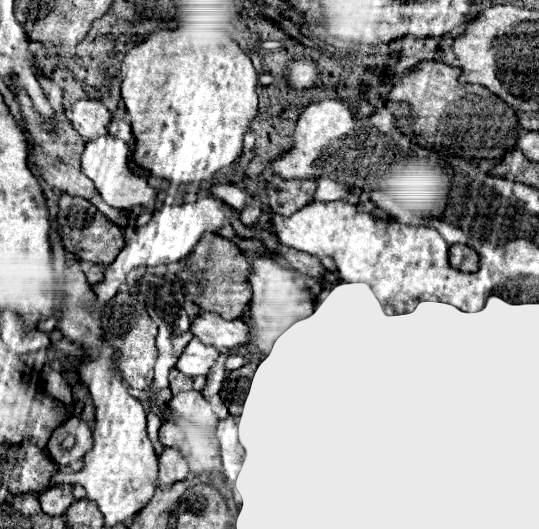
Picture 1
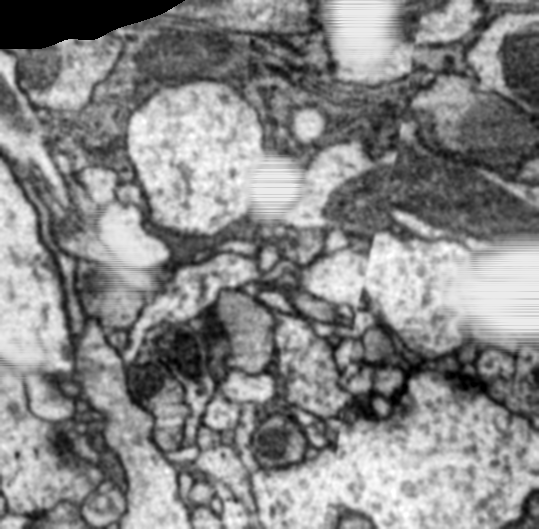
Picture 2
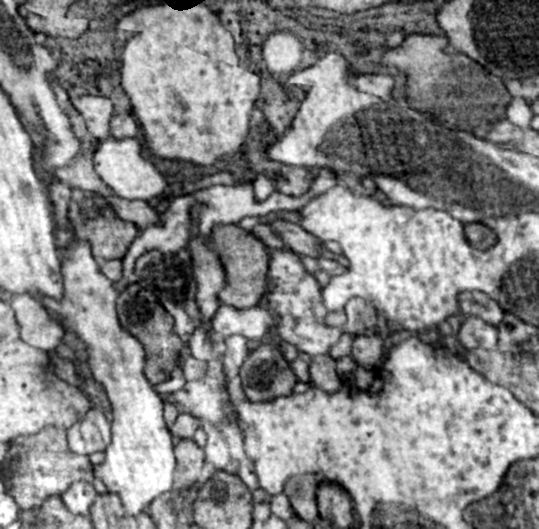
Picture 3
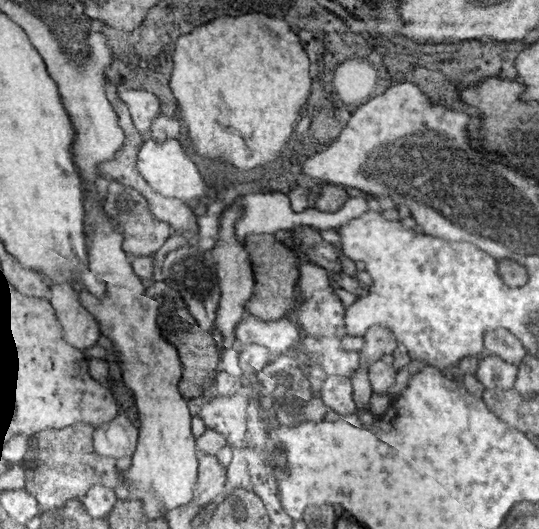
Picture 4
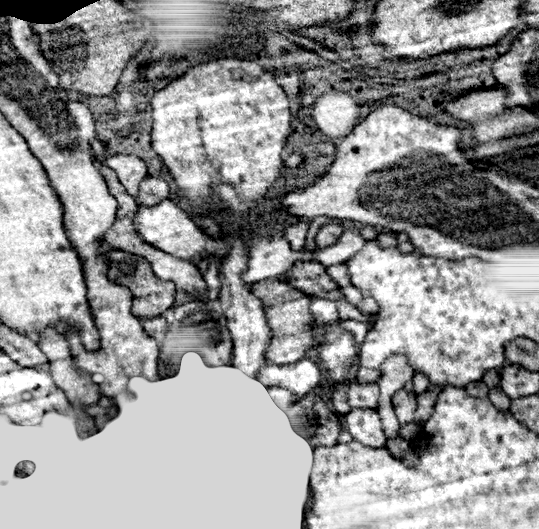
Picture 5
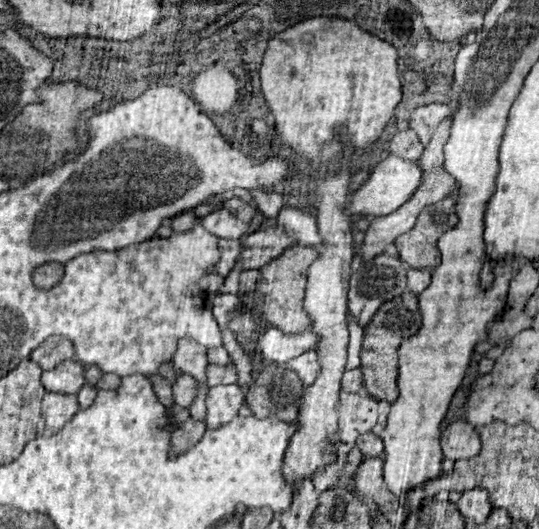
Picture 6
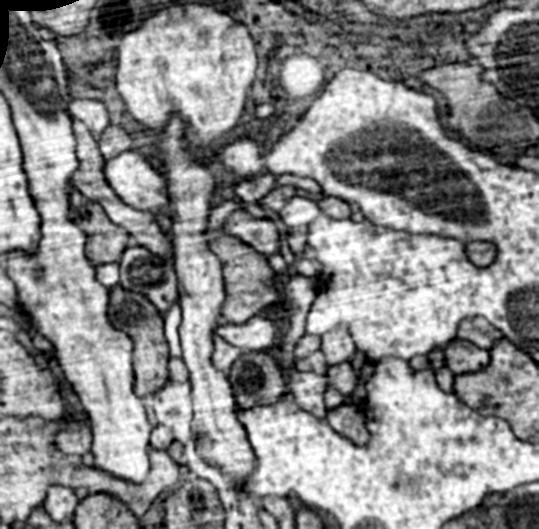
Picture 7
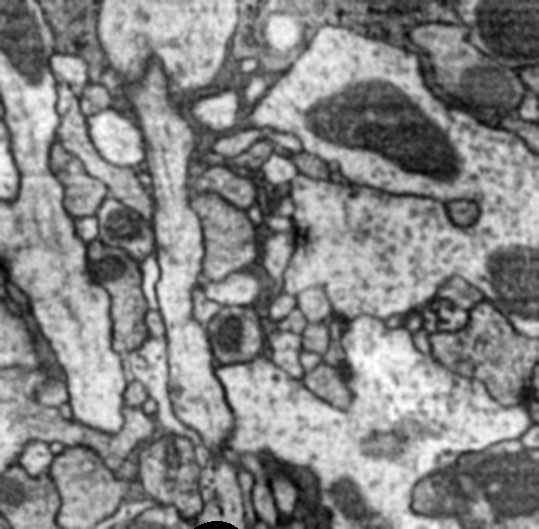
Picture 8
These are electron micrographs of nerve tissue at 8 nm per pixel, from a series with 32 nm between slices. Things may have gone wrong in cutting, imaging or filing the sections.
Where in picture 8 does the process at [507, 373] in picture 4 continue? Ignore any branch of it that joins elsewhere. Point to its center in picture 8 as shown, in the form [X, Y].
[439, 317]

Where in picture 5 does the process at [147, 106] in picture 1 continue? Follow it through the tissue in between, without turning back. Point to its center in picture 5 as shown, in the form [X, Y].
[221, 127]

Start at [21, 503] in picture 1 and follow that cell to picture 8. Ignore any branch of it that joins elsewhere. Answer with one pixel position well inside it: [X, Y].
[31, 504]

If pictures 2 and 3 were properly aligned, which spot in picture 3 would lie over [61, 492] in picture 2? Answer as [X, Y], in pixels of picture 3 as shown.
[47, 420]

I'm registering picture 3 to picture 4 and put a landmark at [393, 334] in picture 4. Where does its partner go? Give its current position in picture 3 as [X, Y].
[371, 308]

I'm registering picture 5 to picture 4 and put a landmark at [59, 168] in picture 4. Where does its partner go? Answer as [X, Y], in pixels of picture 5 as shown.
[56, 244]

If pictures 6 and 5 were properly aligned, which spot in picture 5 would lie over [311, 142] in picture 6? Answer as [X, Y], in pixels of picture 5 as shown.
[246, 177]

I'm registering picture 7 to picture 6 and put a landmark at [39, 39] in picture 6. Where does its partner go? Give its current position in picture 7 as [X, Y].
[475, 18]

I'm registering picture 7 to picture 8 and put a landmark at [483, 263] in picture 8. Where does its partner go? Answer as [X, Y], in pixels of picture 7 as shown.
[505, 303]

